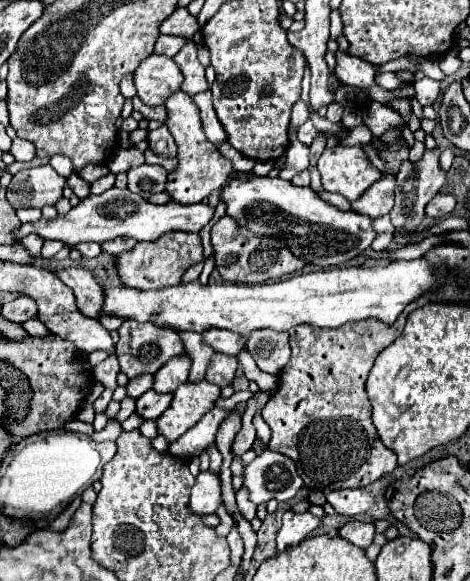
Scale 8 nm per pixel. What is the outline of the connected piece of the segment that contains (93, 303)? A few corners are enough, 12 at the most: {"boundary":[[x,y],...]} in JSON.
{"boundary":[[83,267],[59,269],[77,309],[99,319],[103,289]]}

